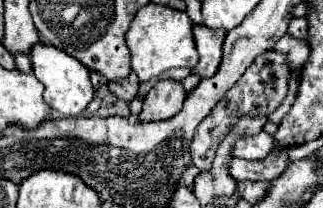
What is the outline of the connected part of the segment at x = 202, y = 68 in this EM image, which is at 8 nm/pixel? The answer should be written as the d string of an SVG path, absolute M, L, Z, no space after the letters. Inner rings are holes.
M195 25L193 35L199 51L199 63L191 73L201 79L211 77L221 65L221 43L225 39L225 31L211 31L205 25Z

